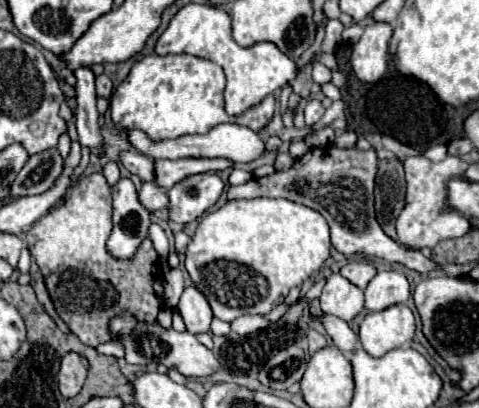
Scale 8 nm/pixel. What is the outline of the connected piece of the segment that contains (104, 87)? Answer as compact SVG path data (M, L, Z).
M106 74L96 76L96 94L104 96L104 98L110 98L110 94L112 94L112 82L110 82L110 78Z

